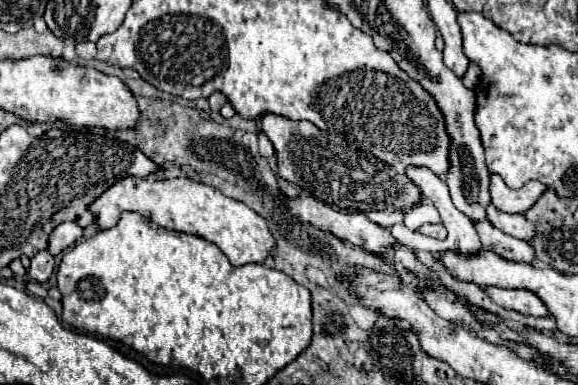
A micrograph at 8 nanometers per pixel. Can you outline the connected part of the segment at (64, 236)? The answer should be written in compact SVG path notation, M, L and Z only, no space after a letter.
M75 223L57 225L57 227L51 231L47 251L49 251L51 255L57 255L57 253L65 251L67 247L75 245L81 237L83 237L83 229L81 229L79 225L75 225Z

